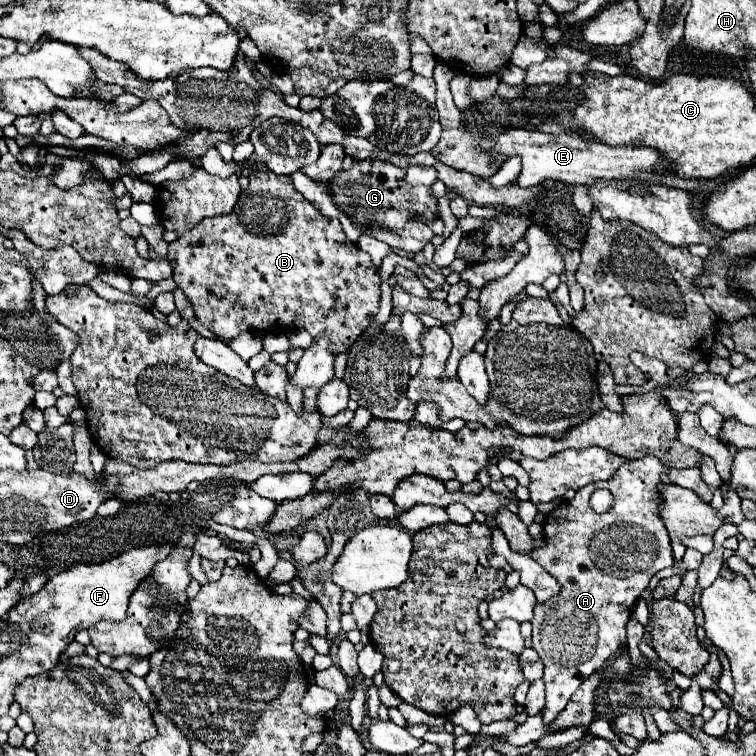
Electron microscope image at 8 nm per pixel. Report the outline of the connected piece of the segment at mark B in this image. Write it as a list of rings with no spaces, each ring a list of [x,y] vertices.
[[[255,153],[241,161],[239,169],[249,169],[249,187],[239,195],[233,213],[203,219],[197,227],[169,243],[167,259],[173,267],[173,279],[187,295],[195,317],[221,341],[233,341],[245,331],[305,329],[313,339],[321,335],[333,339],[333,351],[337,351],[337,355],[349,351],[379,313],[379,269],[373,265],[369,253],[363,253],[347,239],[339,219],[323,217],[319,209],[293,187],[289,175],[273,175]]]

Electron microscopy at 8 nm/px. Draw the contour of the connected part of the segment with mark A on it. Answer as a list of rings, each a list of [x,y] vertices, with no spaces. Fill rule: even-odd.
[[[653,455],[627,461],[613,473],[613,479],[597,481],[581,487],[581,491],[577,491],[573,499],[559,503],[559,507],[555,507],[545,519],[545,525],[543,525],[545,545],[537,547],[537,551],[533,551],[531,557],[561,585],[561,591],[557,593],[557,597],[535,605],[535,615],[531,619],[533,649],[539,653],[545,665],[545,675],[543,675],[545,707],[541,709],[545,723],[551,723],[565,709],[571,695],[591,673],[601,671],[607,659],[627,645],[625,625],[633,615],[633,607],[637,599],[647,589],[649,579],[659,569],[673,565],[671,539],[663,521],[659,519],[661,499],[657,493],[657,485],[661,483],[659,481],[661,473],[663,473],[663,465]],[[595,489],[611,491],[613,505],[607,513],[599,515],[589,507],[589,497]]]

